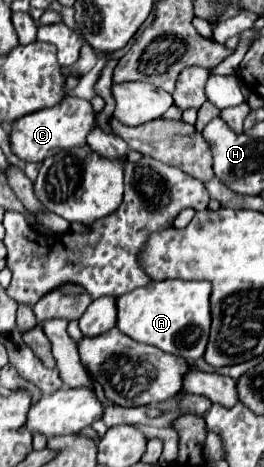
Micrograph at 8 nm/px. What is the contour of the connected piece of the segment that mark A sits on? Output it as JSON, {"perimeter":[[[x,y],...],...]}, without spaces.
{"perimeter":[[[162,280],[150,282],[118,298],[118,328],[134,338],[136,342],[156,346],[164,352],[176,354],[188,362],[196,362],[204,356],[210,336],[210,294],[212,284],[208,282],[186,282],[186,280]]]}

